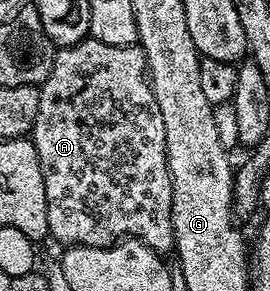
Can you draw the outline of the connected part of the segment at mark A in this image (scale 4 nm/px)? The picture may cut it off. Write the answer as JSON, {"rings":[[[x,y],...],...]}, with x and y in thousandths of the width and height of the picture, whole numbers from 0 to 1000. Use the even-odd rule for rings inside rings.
{"rings":[[[322,127],[315,137],[289,144],[278,158],[252,158],[219,168],[200,192],[193,220],[193,247],[170,265],[167,282],[148,299],[148,385],[133,385],[133,426],[119,450],[119,485],[141,546],[148,550],[148,577],[163,605],[163,674],[178,701],[178,784],[185,787],[181,814],[204,818],[207,828],[230,832],[233,849],[252,845],[404,845],[441,825],[474,818],[507,818],[515,832],[533,835],[548,852],[563,852],[604,880],[626,876],[644,856],[644,787],[637,784],[637,619],[622,591],[622,564],[615,560],[615,485],[607,481],[607,399],[593,399],[593,357],[578,357],[578,330],[556,299],[556,258],[541,234],[541,196],[526,175],[522,155],[463,158],[459,165],[430,165],[415,151],[370,151],[352,131]]]}

